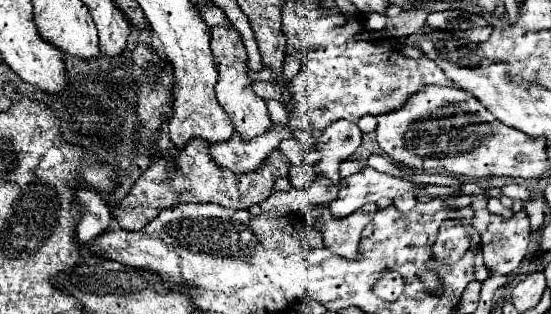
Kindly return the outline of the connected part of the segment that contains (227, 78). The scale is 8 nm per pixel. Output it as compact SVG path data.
M213 27L211 29L211 51L215 57L215 67L219 73L219 81L215 85L215 95L219 105L225 109L225 113L231 117L235 131L243 137L243 141L249 141L257 137L259 133L265 133L271 129L271 119L267 113L267 105L263 99L259 99L251 85L251 79L247 77L247 51L241 43L241 37L235 27Z

